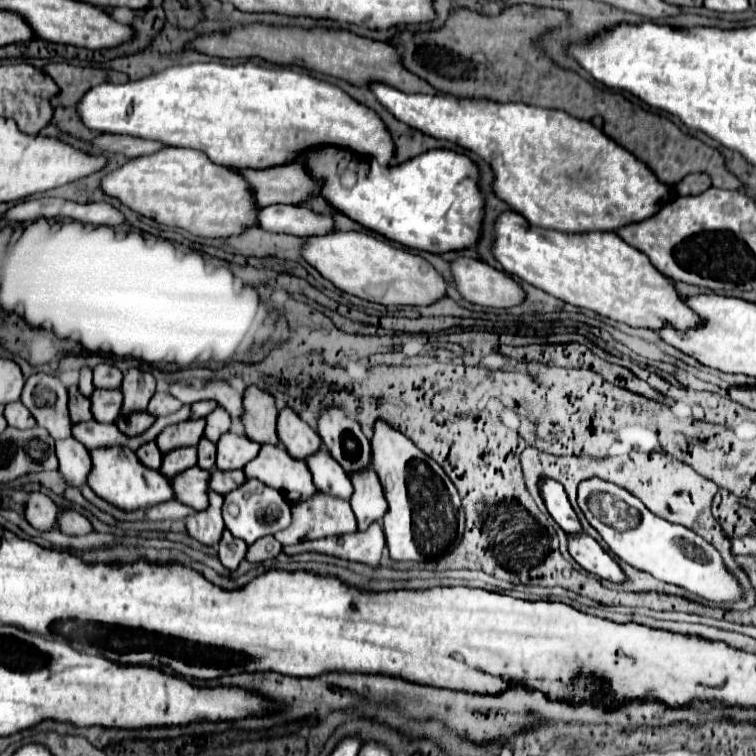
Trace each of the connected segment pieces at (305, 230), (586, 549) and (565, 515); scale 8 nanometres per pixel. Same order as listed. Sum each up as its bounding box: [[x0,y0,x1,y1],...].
[[257,206,335,236],[567,532,625,582],[539,478,583,532]]

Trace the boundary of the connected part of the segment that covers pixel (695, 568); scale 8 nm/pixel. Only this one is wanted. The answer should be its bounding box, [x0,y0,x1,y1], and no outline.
[577,476,741,602]

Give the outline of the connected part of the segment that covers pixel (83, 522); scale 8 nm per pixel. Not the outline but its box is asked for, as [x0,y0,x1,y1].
[57,508,93,534]

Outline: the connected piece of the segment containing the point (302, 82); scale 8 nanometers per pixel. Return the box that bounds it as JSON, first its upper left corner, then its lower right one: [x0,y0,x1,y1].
[77,62,395,170]

